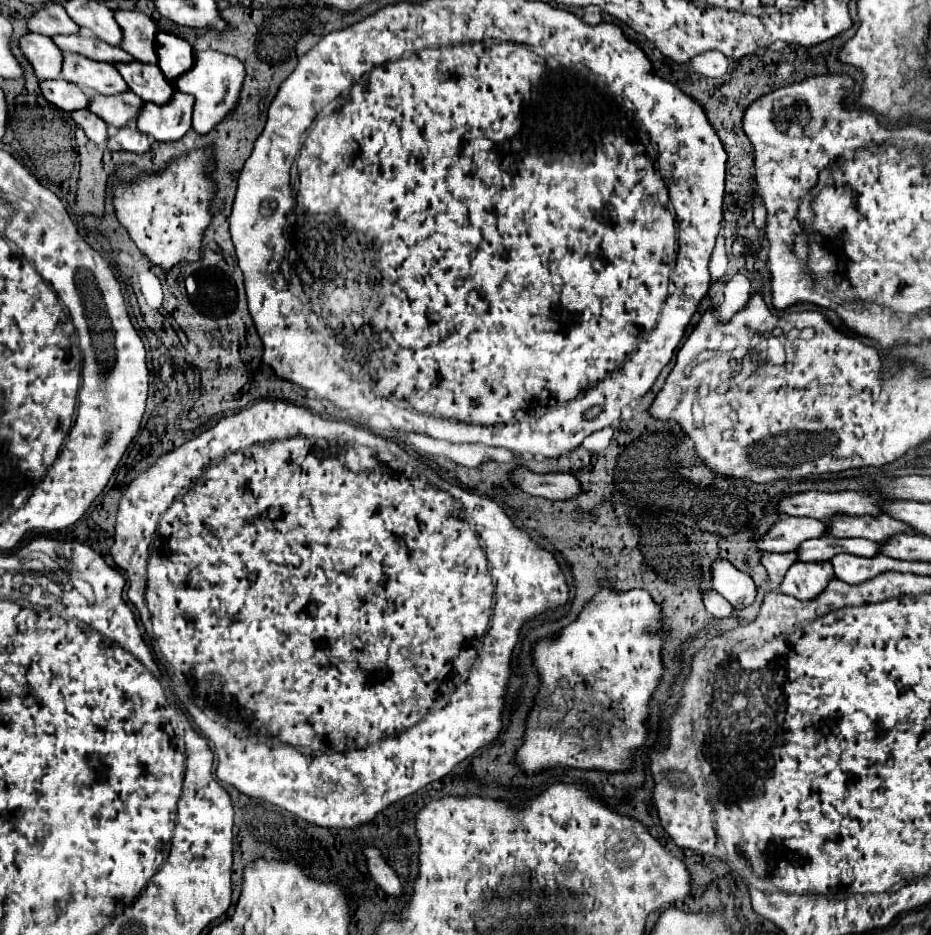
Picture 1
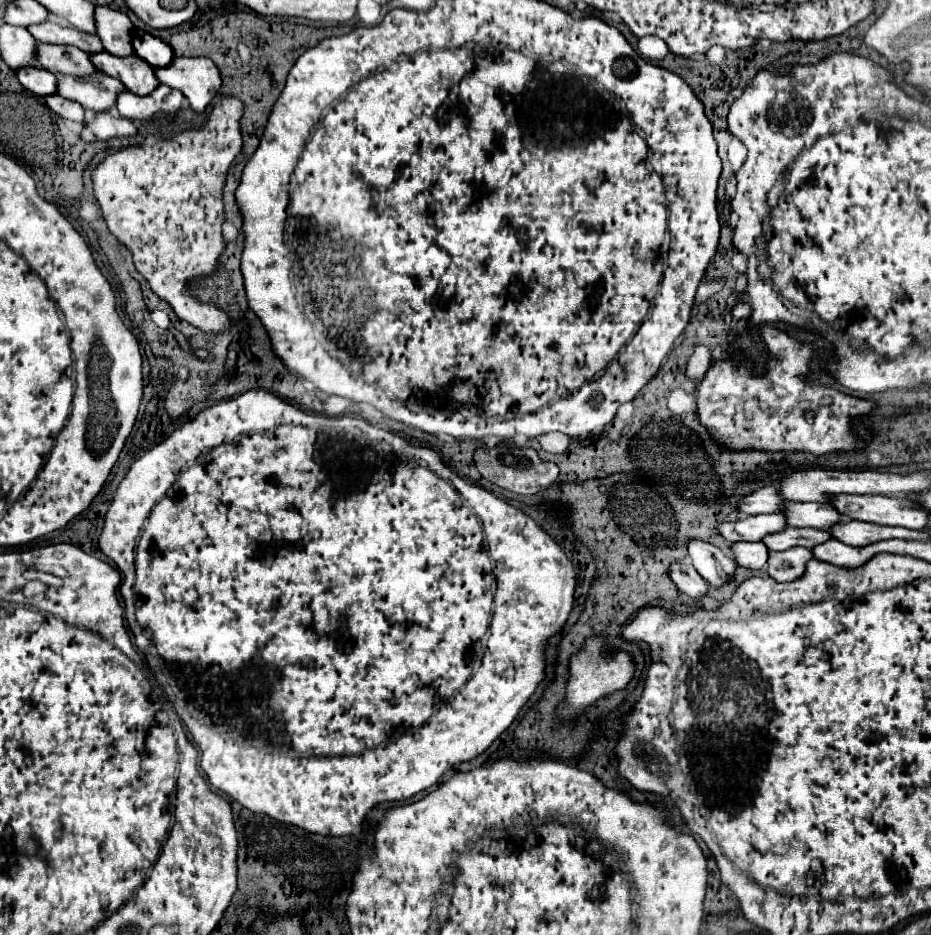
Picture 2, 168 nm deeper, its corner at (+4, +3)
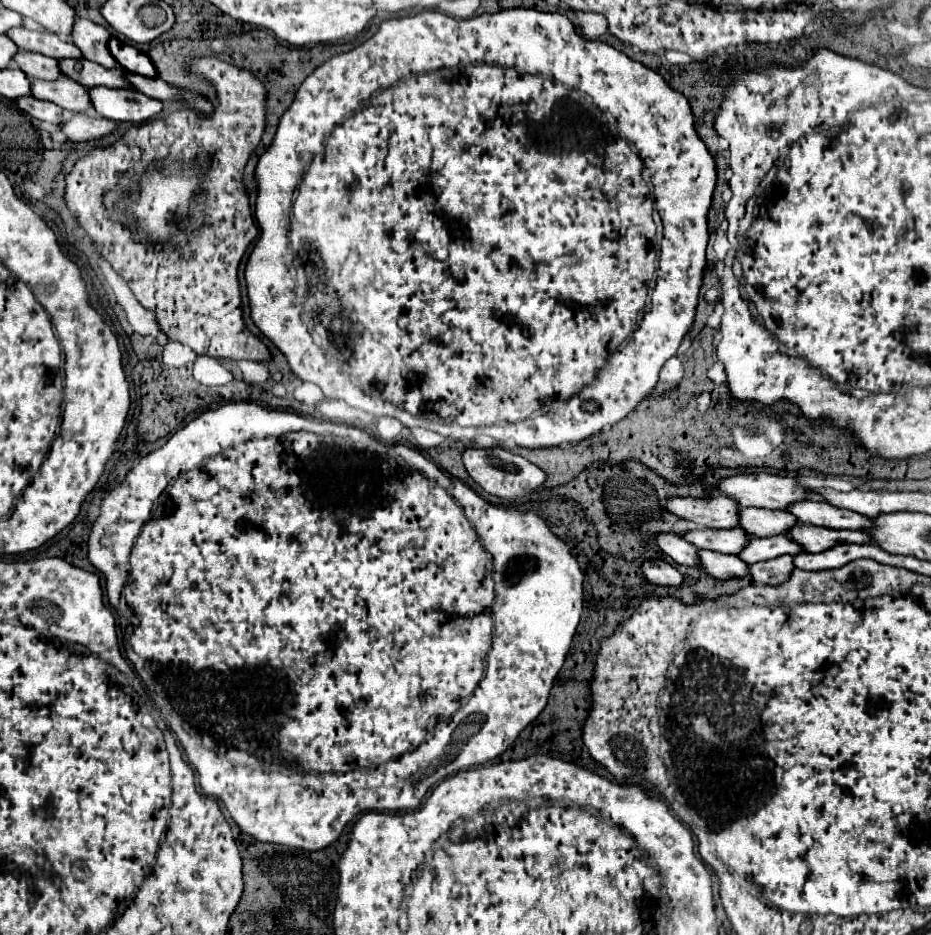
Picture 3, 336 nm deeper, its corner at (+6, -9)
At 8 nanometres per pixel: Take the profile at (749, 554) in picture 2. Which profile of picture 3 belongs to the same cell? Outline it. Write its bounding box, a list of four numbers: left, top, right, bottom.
[699,551,749,579]

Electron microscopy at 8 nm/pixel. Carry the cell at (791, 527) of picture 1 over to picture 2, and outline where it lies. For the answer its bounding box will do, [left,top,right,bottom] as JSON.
[719,513,787,541]

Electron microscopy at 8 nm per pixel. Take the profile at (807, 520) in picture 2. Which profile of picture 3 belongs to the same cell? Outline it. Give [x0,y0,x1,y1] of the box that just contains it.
[739,507,797,537]

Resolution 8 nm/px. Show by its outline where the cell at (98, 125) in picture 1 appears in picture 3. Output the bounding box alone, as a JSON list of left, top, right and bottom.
[15,97,63,125]

